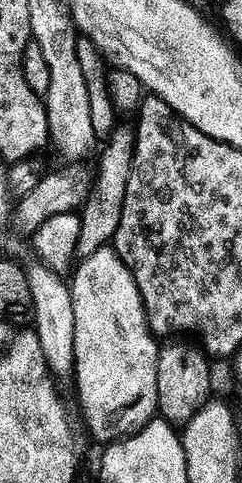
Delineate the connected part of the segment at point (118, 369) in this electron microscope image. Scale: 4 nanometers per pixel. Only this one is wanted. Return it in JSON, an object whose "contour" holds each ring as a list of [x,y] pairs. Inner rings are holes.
{"contour":[[[110,245],[100,247],[100,251],[92,251],[92,255],[81,258],[73,266],[72,274],[74,278],[69,278],[70,298],[72,299],[72,315],[74,316],[74,372],[72,380],[78,384],[78,401],[82,404],[82,417],[86,420],[86,425],[90,428],[90,433],[101,443],[117,441],[120,437],[128,437],[135,433],[137,429],[143,429],[150,421],[155,420],[158,412],[157,391],[156,391],[156,369],[157,357],[159,353],[159,342],[153,333],[150,332],[146,322],[146,312],[144,303],[140,299],[140,291],[136,287],[136,279],[132,279],[132,271],[128,271],[126,264],[120,259],[120,255]]]}

